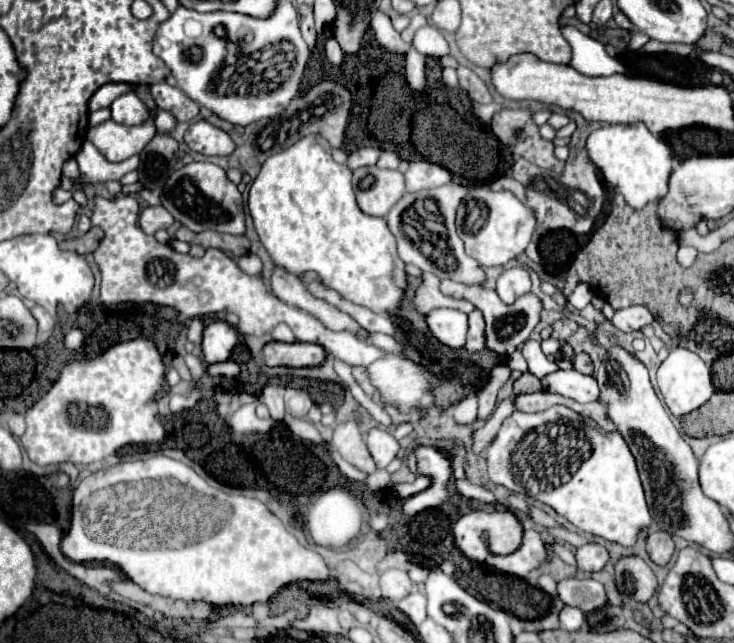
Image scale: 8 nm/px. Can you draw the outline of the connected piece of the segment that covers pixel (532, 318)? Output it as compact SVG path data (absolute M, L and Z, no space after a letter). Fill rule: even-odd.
M446 280L440 284L440 288L444 290L446 296L464 296L466 300L470 300L482 314L484 314L484 322L486 322L486 330L484 330L484 344L488 350L496 352L496 354L512 354L520 344L524 344L530 336L530 332L534 330L534 326L540 320L540 310L542 304L534 294L526 294L522 296L518 302L514 302L512 306L502 304L502 300L498 298L498 294L490 288L484 286L474 286L474 288L466 288L464 284L454 284L452 280Z

